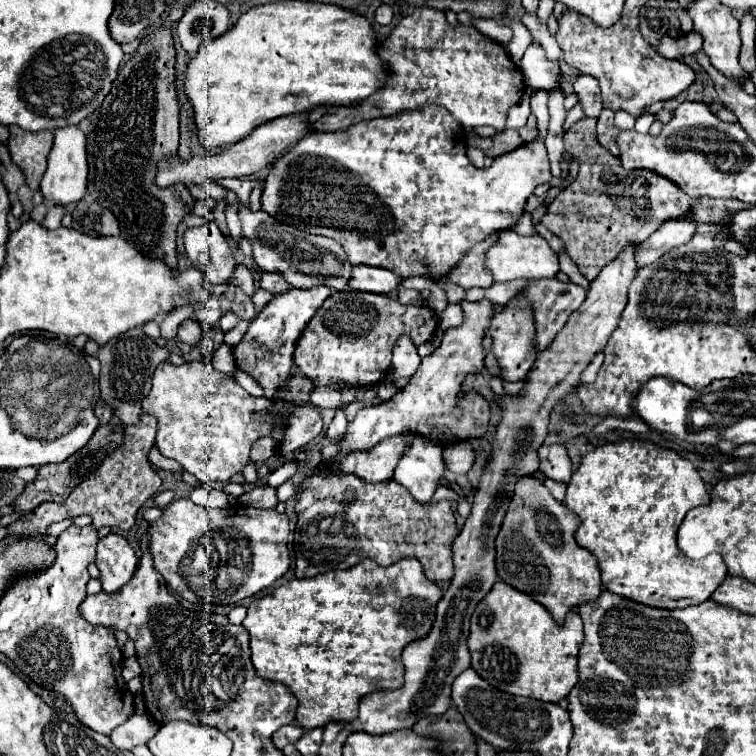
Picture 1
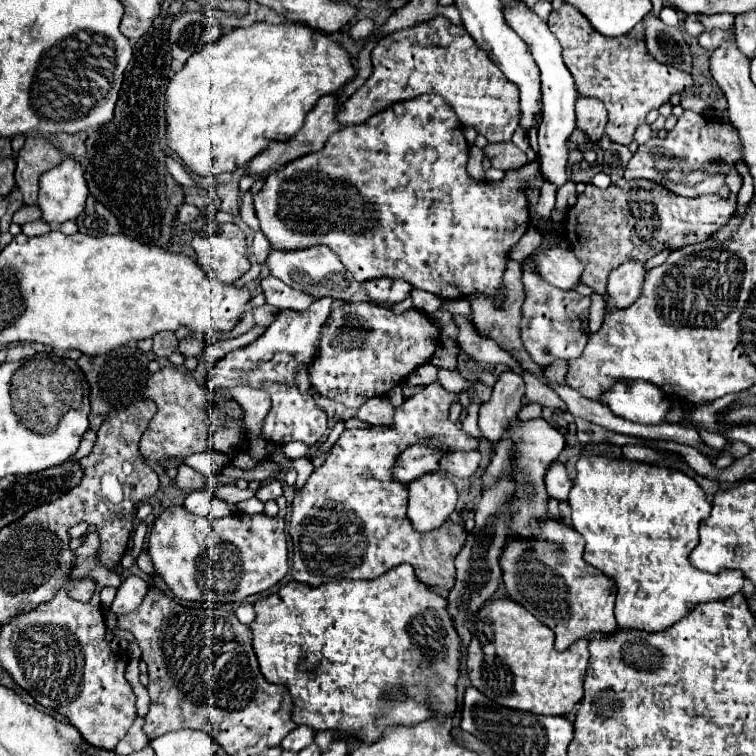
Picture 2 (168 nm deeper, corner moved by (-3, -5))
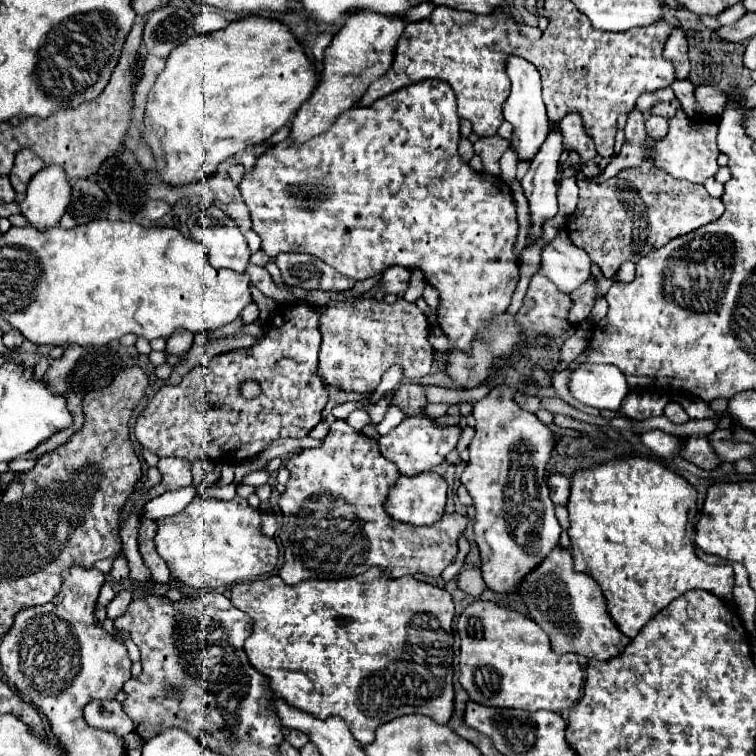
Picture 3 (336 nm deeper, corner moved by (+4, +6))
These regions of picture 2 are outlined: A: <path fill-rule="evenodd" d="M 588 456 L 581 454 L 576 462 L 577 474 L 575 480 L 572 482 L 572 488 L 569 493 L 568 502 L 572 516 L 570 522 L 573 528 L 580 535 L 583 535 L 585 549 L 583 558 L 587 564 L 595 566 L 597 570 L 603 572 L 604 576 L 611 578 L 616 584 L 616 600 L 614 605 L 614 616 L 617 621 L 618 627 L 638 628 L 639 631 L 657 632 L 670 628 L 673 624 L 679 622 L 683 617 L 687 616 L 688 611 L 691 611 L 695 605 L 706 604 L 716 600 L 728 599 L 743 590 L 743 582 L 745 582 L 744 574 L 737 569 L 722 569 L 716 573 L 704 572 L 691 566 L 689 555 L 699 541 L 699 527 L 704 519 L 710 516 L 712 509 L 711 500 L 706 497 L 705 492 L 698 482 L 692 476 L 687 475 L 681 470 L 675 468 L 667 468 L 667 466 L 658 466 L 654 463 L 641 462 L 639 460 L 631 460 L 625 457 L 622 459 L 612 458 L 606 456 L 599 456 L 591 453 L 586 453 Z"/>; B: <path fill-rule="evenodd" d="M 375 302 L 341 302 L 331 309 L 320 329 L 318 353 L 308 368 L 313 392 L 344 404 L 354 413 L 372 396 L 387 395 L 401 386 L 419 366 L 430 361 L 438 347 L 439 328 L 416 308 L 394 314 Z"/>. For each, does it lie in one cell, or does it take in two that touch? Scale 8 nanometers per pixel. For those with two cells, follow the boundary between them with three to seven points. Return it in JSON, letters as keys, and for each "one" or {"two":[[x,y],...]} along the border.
{"A":"one","B":"one"}

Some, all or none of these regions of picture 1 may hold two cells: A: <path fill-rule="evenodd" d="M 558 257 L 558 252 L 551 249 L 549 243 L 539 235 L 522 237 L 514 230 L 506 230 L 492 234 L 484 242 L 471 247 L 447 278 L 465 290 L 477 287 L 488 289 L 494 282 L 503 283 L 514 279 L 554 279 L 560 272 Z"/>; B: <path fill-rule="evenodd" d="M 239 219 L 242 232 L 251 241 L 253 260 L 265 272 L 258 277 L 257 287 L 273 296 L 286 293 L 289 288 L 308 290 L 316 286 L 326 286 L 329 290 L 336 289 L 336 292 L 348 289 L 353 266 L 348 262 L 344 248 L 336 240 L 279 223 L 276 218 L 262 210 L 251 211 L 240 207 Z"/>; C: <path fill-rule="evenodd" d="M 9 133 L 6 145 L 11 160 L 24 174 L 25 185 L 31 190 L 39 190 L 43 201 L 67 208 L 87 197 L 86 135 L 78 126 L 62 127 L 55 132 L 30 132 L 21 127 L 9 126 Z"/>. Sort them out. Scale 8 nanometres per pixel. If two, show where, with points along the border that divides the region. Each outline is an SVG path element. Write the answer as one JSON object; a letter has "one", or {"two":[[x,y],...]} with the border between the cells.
{"A":{"two":[[499,233],[496,241],[486,250],[484,259],[484,264],[494,281]]},"B":{"two":[[265,272],[278,273],[289,287]]},"C":{"two":[[54,132],[46,166],[39,180],[39,189]]}}

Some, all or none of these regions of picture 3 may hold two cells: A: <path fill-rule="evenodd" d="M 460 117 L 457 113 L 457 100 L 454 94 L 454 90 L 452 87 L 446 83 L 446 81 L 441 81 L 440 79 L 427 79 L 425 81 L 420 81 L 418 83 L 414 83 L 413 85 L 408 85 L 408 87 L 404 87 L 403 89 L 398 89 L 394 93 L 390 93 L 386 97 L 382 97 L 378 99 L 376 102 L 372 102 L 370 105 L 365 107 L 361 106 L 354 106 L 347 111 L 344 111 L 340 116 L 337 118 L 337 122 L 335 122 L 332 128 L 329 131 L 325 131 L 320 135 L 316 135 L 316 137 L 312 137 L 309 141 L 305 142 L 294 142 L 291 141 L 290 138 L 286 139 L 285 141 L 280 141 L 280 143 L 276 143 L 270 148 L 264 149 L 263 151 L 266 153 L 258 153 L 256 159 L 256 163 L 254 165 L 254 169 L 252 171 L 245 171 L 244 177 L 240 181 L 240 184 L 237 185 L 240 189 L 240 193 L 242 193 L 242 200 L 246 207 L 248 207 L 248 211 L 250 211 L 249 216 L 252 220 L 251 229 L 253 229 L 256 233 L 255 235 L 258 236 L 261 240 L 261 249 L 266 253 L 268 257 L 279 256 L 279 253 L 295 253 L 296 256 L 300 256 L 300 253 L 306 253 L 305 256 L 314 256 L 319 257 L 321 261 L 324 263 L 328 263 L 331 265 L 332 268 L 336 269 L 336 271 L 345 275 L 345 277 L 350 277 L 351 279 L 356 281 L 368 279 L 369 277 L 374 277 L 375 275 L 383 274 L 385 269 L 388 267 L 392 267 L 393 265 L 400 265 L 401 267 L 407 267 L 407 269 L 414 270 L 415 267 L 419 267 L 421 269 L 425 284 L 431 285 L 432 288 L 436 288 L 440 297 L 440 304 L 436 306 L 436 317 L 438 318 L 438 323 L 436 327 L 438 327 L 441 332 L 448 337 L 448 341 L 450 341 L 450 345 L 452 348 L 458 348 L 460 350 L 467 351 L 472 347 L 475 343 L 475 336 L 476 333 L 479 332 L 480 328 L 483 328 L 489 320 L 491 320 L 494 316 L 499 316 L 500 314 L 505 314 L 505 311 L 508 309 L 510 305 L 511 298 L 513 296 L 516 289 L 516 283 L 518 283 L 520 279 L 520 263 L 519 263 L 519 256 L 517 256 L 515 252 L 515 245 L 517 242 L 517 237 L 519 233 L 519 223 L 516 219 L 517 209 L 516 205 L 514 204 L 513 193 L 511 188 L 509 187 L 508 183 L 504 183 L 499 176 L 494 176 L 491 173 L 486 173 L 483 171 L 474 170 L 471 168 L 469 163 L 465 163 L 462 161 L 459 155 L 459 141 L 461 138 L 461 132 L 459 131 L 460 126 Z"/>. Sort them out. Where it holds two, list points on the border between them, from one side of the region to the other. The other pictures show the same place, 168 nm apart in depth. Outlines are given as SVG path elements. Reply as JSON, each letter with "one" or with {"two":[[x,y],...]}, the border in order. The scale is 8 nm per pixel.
{"A":"one"}

